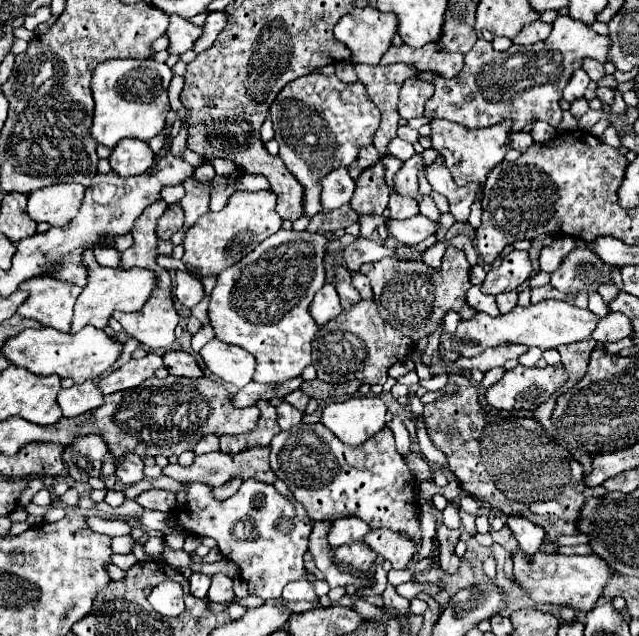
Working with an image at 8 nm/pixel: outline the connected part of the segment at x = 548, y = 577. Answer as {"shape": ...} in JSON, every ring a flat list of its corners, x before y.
{"shape":[[516,553,514,559,514,575,520,587,540,603,552,603,552,605,570,605,580,609,582,613,588,613,598,597,602,595,602,589,608,585,610,579,610,567,608,563,598,555,548,555,548,553,534,553,524,555]]}

